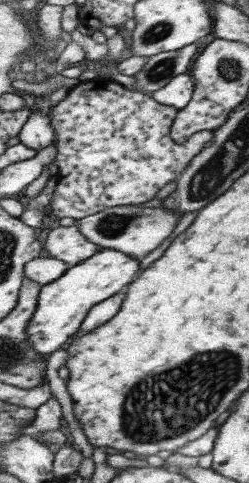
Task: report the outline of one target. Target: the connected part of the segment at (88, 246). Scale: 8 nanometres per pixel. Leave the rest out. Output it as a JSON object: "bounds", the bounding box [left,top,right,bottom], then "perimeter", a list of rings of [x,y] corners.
{"bounds":[45,223,102,265],"perimeter":[[[77,223],[71,226],[59,225],[48,231],[45,238],[46,254],[73,265],[86,262],[102,249],[84,236]]]}

